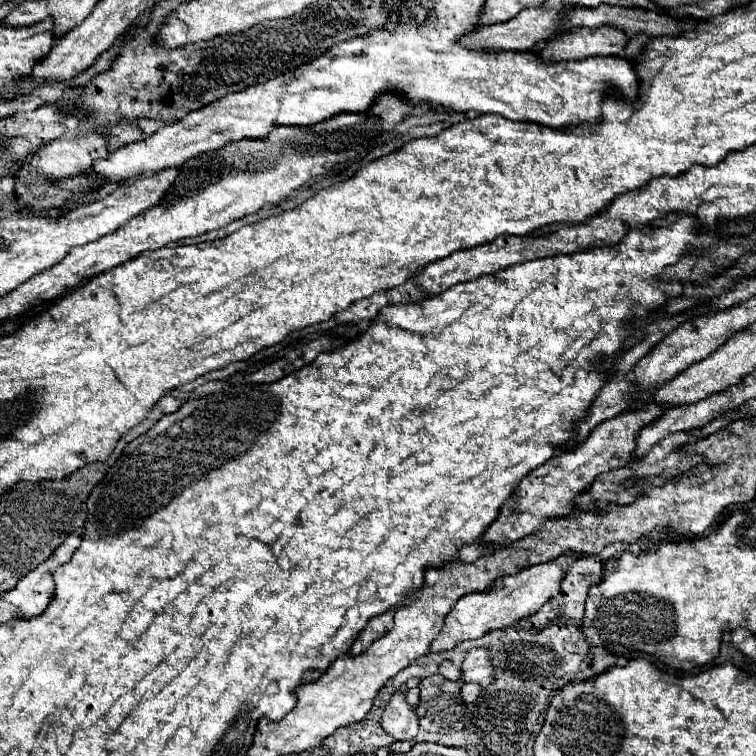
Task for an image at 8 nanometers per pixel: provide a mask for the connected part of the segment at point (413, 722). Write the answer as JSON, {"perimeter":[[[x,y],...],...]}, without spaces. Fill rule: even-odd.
{"perimeter":[[[397,690],[389,704],[383,710],[381,716],[381,726],[387,734],[391,734],[395,740],[413,740],[419,724],[417,724],[417,714],[413,708],[407,706],[405,696],[401,690]]]}

